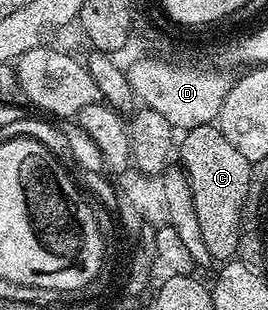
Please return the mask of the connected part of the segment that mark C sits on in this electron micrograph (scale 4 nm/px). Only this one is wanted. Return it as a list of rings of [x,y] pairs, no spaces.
[[[217,124],[201,125],[185,130],[180,141],[182,161],[180,168],[186,173],[192,187],[192,203],[196,203],[196,220],[200,222],[200,239],[208,246],[213,260],[218,263],[236,257],[238,210],[243,194],[248,190],[251,162],[218,130]]]

